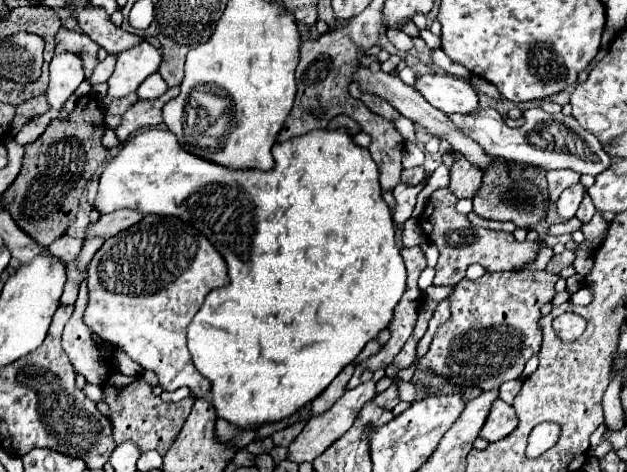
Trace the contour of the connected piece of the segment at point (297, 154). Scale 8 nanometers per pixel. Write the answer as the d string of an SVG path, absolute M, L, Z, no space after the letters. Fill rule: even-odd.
M149 129L149 131L137 133L135 137L131 137L121 147L121 151L105 165L101 179L99 179L99 191L93 203L93 209L97 209L101 215L127 207L127 209L137 209L143 215L151 215L151 213L173 215L173 217L181 217L187 221L187 219L193 219L197 213L197 229L205 233L205 237L209 237L209 241L227 261L229 285L221 289L213 289L207 295L205 303L201 305L201 309L197 311L197 315L187 327L187 347L193 357L193 365L211 383L211 405L215 407L217 417L229 421L231 425L239 429L257 429L259 425L287 419L289 415L297 413L307 403L311 403L315 397L319 397L329 387L329 383L343 371L343 367L349 365L369 341L377 339L379 331L389 327L393 319L393 309L397 301L401 299L405 291L405 281L407 281L405 263L395 243L395 225L393 225L391 209L381 197L381 187L377 181L377 165L371 159L367 149L357 147L351 141L351 135L347 131L315 129L313 133L293 137L283 143L275 143L273 159L275 159L275 169L271 169L269 173L257 173L257 171L233 173L225 167L213 165L211 161L199 159L183 151L171 131Z

